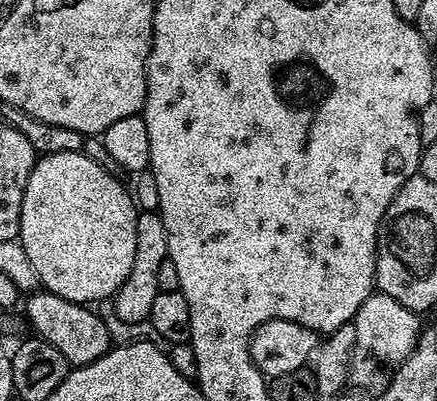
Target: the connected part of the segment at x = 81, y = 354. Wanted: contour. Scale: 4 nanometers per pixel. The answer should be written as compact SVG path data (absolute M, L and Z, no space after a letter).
M34 291L27 297L30 298L26 301L26 317L34 328L33 332L42 340L52 343L52 347L64 355L71 367L92 363L112 348L104 319L100 319L100 315L90 305L60 299L60 295L45 291Z

